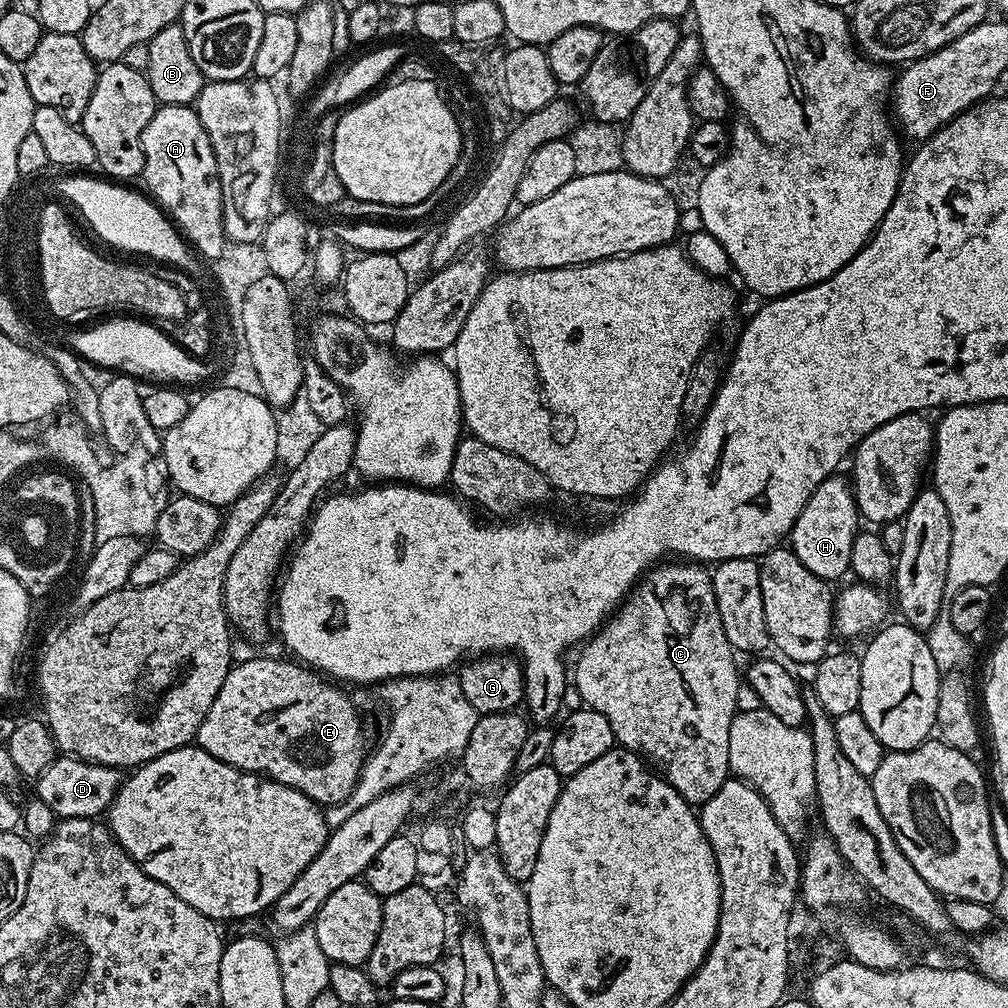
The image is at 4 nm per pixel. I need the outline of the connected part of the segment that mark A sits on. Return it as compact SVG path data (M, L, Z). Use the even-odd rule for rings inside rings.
M160 106L142 134L144 171L142 181L151 199L171 219L177 229L209 261L225 252L226 237L222 218L222 186L210 138L192 106Z

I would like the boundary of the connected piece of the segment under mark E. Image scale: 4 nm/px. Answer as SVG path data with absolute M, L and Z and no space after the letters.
M261 654L257 660L244 660L241 664L240 661L233 663L232 669L226 674L226 682L222 682L222 690L218 690L218 698L214 698L214 706L210 706L206 718L202 718L202 726L196 731L195 743L202 750L214 754L214 758L235 768L240 768L244 772L255 772L257 776L266 776L270 780L276 780L279 784L290 786L294 790L306 794L316 804L321 806L340 804L350 798L364 765L366 747L364 748L364 732L360 729L360 716L356 713L351 698L343 692L343 690L345 691L343 687L337 686L331 679L325 678L321 673L299 662L284 659L269 658L267 655Z

